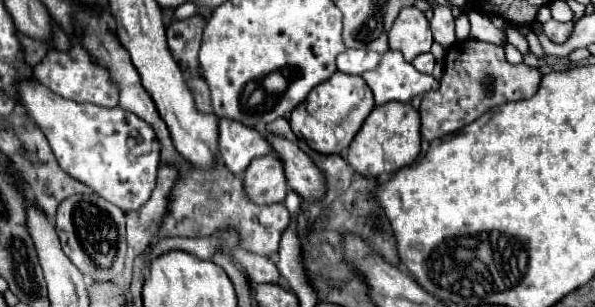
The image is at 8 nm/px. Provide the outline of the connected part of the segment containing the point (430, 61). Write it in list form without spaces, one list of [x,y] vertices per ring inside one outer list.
[[[428,52],[428,54],[420,54],[420,56],[416,56],[414,58],[414,62],[412,62],[420,72],[424,72],[424,74],[432,74],[432,70],[434,70],[434,56]]]

